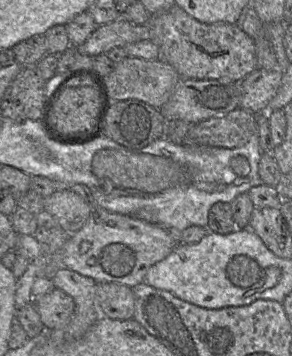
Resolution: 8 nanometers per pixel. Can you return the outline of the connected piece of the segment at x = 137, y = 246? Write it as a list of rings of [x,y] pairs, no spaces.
[[[94,208],[89,219],[65,242],[61,260],[63,267],[89,277],[98,283],[117,283],[130,288],[144,282],[147,271],[165,259],[177,245],[165,228],[133,216]]]

